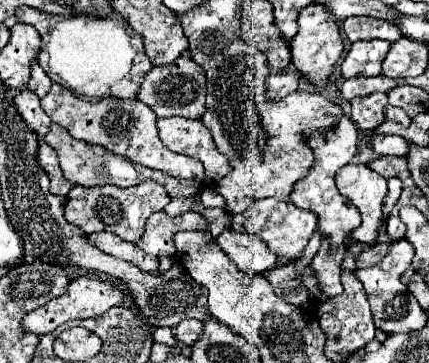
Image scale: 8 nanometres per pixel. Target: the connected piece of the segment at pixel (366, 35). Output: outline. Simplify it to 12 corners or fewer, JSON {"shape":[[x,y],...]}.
{"shape":[[349,17],[343,31],[351,43],[397,41],[401,31],[389,21]]}

